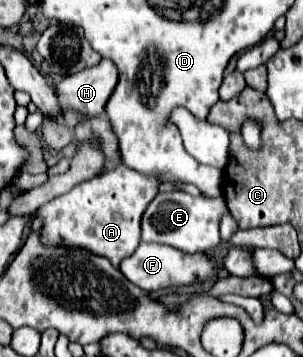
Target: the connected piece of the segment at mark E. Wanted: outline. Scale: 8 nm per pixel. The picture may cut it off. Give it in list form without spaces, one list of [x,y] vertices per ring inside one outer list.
[[[181,191],[159,193],[141,219],[141,241],[171,245],[187,255],[213,251],[221,243],[219,223],[229,213],[223,197],[191,197]]]

